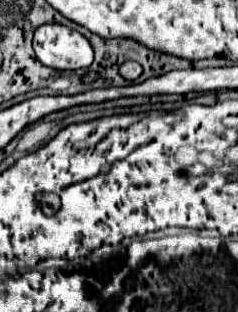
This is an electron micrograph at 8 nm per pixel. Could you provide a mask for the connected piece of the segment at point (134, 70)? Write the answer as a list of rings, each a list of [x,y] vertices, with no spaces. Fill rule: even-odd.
[[[125,62],[121,68],[119,68],[119,74],[123,76],[123,78],[127,78],[127,80],[137,80],[139,76],[141,76],[141,72],[143,72],[143,68],[141,68],[141,64],[137,64],[137,62]]]

